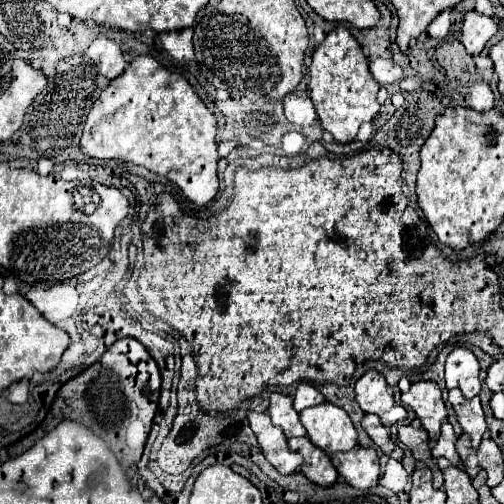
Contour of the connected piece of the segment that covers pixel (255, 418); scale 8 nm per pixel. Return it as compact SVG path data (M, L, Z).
M249 411L247 413L249 423L253 433L259 439L259 447L267 461L281 473L281 475L291 475L301 467L301 455L289 451L287 437L281 427L275 427L271 423L271 417L267 413L257 413Z

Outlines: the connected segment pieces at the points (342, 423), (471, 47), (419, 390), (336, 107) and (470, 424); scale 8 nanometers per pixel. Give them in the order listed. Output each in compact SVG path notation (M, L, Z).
M329 401L303 409L301 423L307 429L307 437L327 455L351 451L357 445L357 431L349 415Z
M471 11L465 15L465 21L463 21L461 43L465 45L469 55L479 55L487 45L487 41L497 33L497 29L499 27L491 17Z
M419 381L413 383L409 391L401 393L401 403L409 405L415 413L429 439L435 443L441 433L441 421L447 417L445 403L441 399L441 389L435 381Z
M335 27L331 33L327 33L325 41L315 49L311 59L309 91L321 127L329 131L335 141L349 143L355 139L361 123L373 121L379 113L379 85L369 73L367 57L363 55L361 45L345 27Z
M453 389L453 391L449 391L449 403L453 405L453 409L457 413L459 425L471 437L473 447L479 447L483 433L487 431L487 423L485 423L485 417L483 417L479 397L465 399L459 389Z

